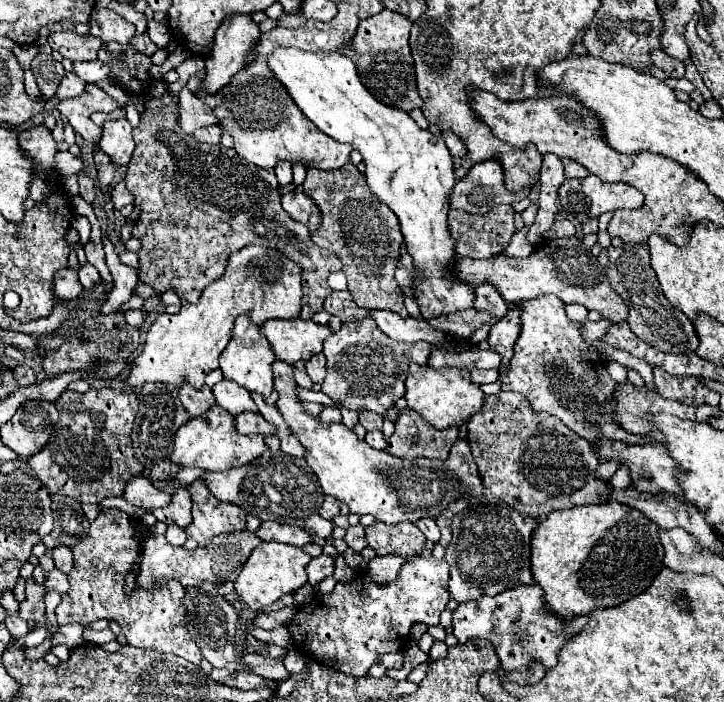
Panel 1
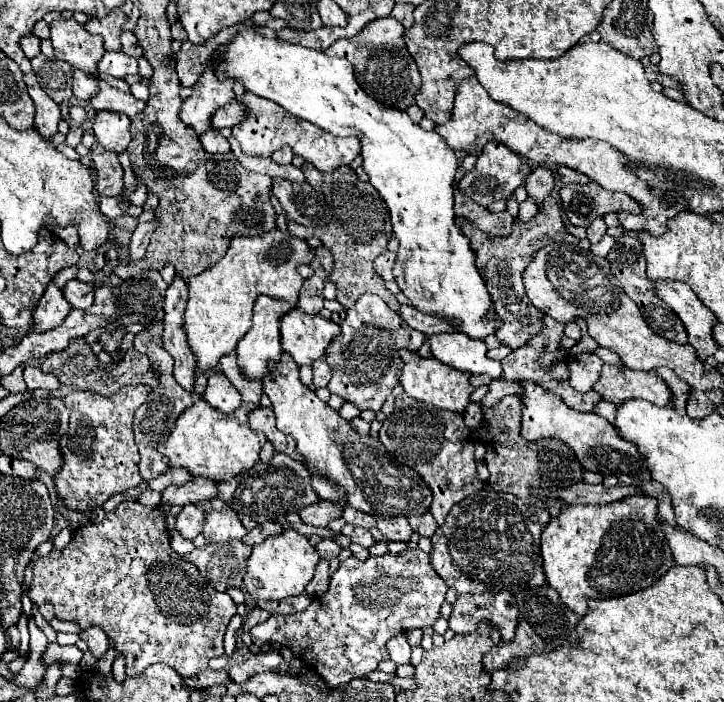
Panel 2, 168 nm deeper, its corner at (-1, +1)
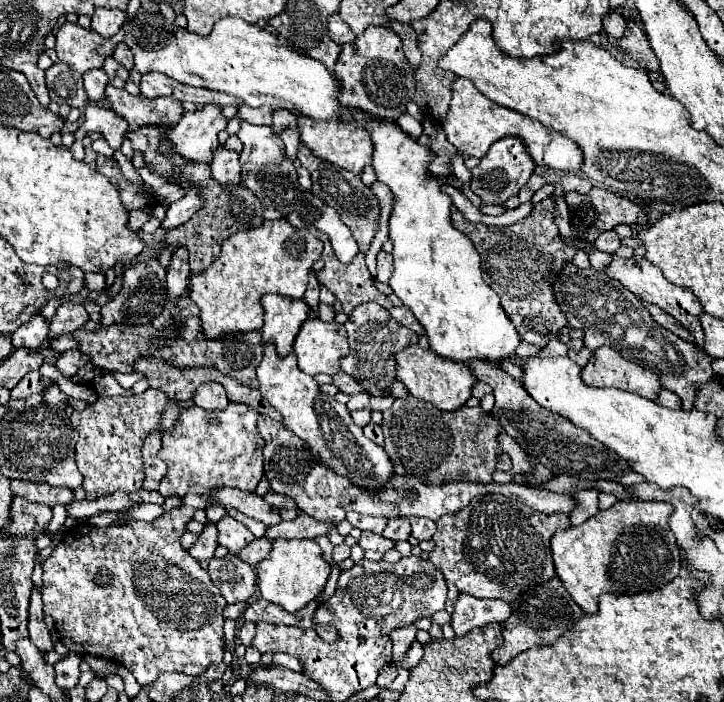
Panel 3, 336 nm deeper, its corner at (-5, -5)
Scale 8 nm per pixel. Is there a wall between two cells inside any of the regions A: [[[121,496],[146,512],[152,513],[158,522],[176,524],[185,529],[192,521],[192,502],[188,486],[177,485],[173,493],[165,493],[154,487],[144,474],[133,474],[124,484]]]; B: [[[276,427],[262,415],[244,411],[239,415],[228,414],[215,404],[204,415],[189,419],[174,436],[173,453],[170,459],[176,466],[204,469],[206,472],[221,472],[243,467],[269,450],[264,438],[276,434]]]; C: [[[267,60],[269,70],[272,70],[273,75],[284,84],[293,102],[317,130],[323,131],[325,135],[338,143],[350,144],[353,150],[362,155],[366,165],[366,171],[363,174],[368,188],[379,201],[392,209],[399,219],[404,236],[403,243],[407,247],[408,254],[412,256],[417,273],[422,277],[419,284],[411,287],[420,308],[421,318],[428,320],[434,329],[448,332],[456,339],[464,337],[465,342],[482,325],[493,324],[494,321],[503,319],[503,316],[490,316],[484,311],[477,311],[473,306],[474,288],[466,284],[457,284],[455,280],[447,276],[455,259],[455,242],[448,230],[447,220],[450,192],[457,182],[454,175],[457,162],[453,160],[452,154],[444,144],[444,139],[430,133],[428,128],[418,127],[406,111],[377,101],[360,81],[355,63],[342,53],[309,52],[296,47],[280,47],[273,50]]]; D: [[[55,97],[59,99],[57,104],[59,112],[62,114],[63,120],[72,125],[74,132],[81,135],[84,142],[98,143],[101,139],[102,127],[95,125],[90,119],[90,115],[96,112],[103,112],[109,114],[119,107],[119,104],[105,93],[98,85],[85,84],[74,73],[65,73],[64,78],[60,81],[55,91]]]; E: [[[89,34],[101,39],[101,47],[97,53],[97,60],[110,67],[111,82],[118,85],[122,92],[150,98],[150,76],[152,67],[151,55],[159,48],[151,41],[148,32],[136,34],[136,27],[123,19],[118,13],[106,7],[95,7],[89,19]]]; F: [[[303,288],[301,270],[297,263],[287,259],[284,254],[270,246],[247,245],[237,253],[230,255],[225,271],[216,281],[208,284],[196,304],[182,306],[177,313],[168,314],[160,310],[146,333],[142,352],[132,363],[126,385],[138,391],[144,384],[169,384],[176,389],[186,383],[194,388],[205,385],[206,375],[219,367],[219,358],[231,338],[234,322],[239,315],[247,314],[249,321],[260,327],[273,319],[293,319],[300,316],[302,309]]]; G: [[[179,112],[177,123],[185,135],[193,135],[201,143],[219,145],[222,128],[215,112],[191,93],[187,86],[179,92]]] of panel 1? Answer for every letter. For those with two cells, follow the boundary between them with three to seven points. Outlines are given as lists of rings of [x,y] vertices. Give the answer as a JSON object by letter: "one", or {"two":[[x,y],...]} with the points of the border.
{"A":{"two":[[171,493],[170,500],[167,503],[148,511]]},"B":{"two":[[233,416],[232,423],[237,432],[242,434],[261,433],[264,436]]},"C":{"two":[[472,306],[462,310],[439,314],[428,320]]},"D":{"two":[[85,84],[80,94],[60,100]]},"E":{"two":[[137,34],[130,40],[130,43],[139,52],[150,56]]},"F":"one","G":{"two":[[217,125],[200,126],[193,134]]}}

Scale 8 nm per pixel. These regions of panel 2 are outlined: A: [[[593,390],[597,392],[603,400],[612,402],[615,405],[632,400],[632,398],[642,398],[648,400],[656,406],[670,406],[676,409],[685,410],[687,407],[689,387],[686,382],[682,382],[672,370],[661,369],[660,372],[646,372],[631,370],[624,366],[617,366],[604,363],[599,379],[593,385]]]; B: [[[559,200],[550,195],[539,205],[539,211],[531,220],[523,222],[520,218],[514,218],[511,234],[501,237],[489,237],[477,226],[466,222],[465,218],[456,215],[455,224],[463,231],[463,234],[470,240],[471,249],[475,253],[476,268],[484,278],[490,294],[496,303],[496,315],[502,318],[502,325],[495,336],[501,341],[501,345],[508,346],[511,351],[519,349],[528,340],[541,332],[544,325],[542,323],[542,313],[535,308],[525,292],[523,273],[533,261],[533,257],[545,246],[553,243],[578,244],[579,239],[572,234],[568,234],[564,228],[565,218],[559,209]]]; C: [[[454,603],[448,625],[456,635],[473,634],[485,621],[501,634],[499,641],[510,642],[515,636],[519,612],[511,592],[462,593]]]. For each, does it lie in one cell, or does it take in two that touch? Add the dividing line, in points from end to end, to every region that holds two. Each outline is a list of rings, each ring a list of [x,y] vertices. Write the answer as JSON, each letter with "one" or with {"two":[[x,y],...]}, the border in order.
{"A":{"two":[[659,372],[659,376],[671,394],[671,403]]},"B":"one","C":"one"}

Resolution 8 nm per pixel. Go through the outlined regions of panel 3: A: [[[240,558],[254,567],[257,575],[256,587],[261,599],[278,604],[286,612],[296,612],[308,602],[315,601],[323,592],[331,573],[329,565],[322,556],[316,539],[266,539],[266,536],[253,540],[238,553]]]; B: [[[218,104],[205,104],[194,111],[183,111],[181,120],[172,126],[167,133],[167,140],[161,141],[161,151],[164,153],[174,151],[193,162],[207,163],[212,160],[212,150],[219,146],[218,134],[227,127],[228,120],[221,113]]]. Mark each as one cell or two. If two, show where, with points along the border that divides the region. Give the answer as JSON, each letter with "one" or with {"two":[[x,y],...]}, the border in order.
{"A":{"two":[[273,541],[269,553],[253,566]]},"B":"one"}

